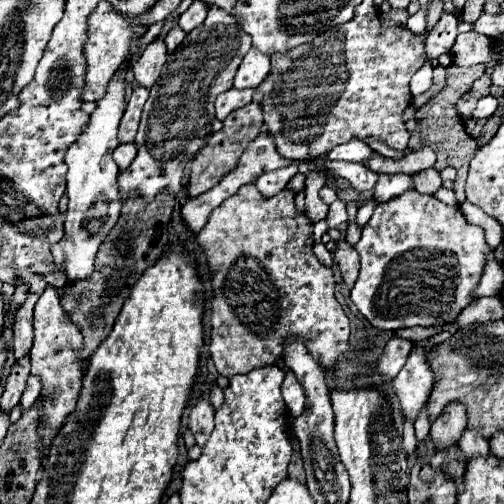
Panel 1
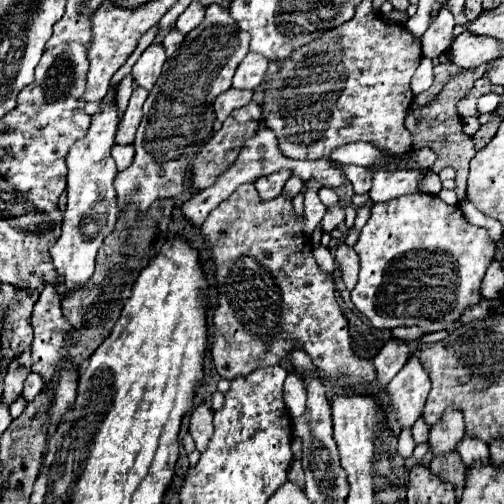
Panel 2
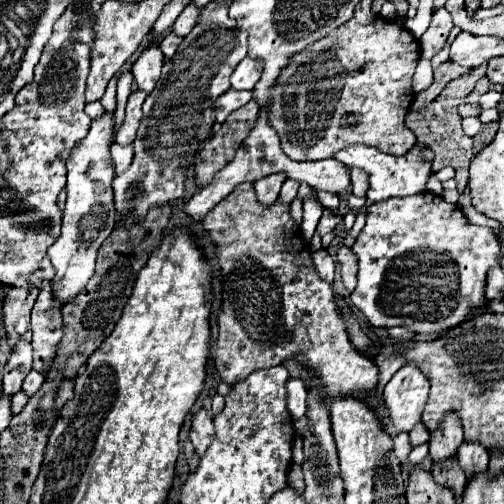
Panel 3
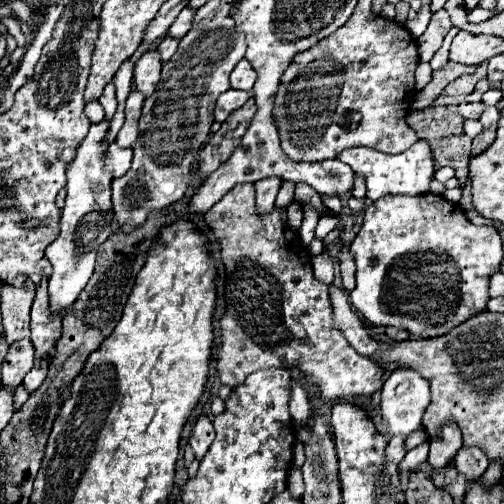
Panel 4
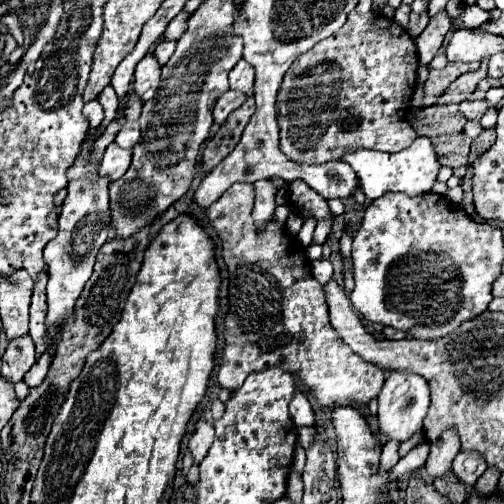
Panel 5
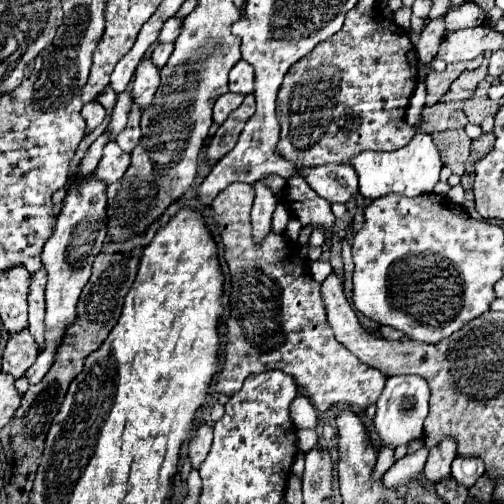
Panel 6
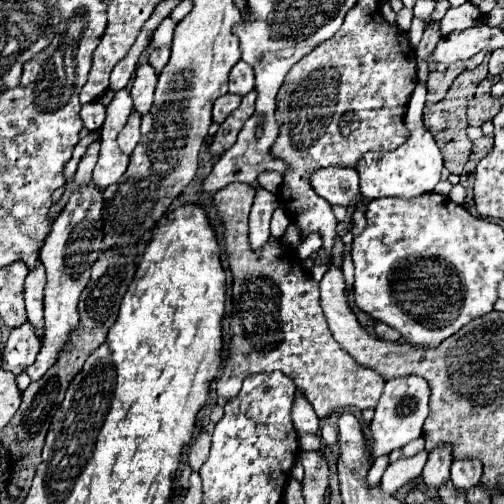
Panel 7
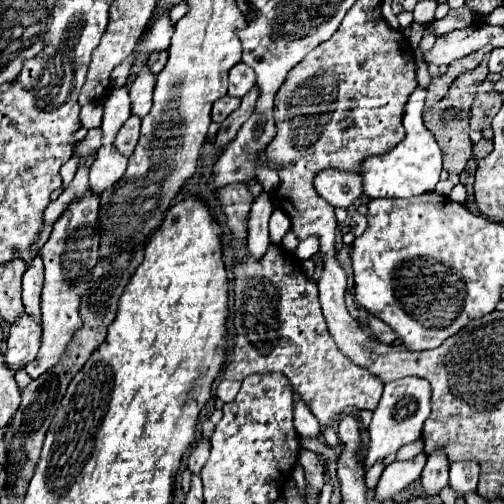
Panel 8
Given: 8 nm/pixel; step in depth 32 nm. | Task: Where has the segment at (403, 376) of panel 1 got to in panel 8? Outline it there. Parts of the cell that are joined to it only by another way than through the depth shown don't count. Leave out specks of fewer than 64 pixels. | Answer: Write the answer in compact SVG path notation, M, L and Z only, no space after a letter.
M400 378L396 382L388 382L384 386L384 394L380 398L378 408L374 410L370 422L370 444L364 458L364 470L372 468L378 460L390 456L398 448L420 438L422 426L430 416L430 384L424 378Z

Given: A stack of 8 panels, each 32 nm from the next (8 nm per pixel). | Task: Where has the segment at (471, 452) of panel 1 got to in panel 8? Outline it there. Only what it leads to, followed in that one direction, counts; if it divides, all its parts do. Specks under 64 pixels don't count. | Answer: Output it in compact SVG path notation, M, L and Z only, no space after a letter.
M454 462L450 464L450 488L456 496L464 496L476 490L478 482L478 464L476 462Z

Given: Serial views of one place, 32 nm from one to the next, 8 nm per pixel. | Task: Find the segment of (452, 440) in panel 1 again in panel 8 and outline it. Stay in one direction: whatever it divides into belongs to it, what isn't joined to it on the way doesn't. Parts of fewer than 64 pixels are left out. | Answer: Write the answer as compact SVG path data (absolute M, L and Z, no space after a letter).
M440 452L428 456L426 466L420 474L420 482L422 482L426 496L436 498L448 486L448 466L450 466L448 460L444 460L444 456L440 456Z

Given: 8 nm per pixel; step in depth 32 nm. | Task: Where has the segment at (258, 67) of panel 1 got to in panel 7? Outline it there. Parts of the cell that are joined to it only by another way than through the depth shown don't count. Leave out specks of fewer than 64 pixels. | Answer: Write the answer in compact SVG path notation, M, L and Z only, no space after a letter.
M242 60L230 70L230 94L244 96L254 88L254 72L252 66L244 64Z

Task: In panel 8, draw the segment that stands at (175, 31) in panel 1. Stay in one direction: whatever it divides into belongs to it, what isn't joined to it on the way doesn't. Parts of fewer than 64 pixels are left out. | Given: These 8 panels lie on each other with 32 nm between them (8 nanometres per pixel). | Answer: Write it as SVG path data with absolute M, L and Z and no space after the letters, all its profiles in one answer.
M152 52L152 56L148 56L148 68L150 68L150 72L156 76L162 68L164 68L164 64L166 64L166 58L168 58L168 54L166 52Z

